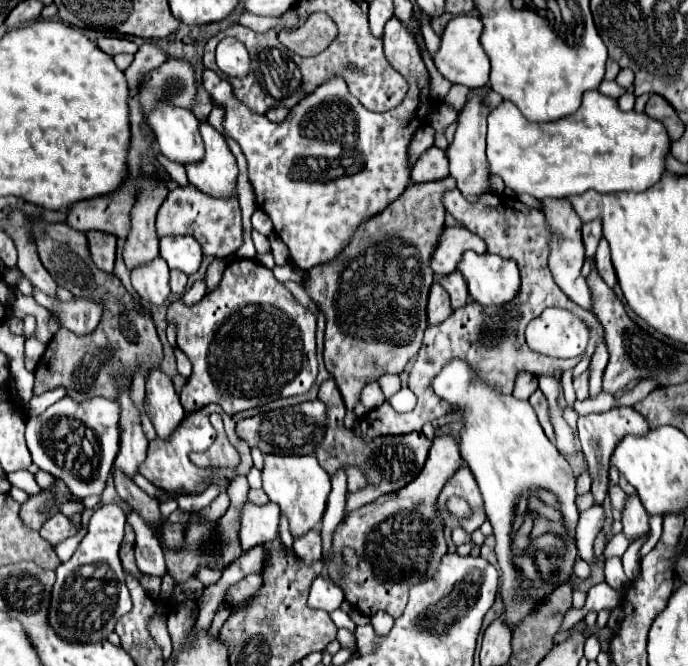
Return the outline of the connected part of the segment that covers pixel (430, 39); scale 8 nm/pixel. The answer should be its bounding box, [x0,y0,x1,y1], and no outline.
[422,15,440,57]

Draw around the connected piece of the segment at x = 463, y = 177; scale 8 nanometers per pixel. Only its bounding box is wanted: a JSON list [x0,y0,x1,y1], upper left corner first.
[446,89,502,203]

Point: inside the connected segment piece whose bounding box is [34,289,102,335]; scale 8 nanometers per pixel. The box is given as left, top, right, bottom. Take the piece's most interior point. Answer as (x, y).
(81, 316)

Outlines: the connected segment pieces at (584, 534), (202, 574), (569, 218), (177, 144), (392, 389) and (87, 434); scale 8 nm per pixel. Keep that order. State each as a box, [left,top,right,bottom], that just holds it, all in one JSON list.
[[576,505,606,564],[198,567,220,587],[540,199,592,309],[148,103,204,165],[378,375,400,399],[26,397,120,497]]

